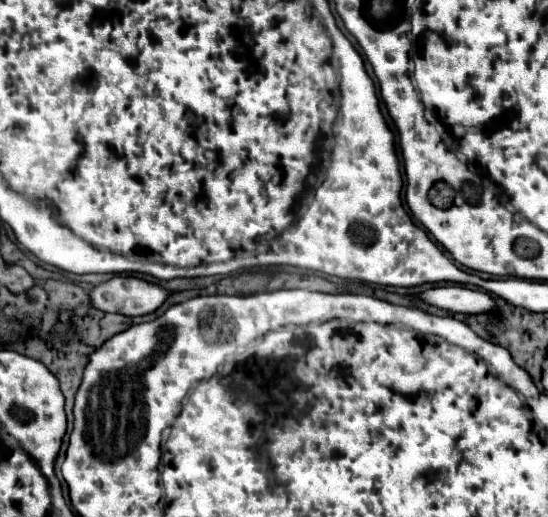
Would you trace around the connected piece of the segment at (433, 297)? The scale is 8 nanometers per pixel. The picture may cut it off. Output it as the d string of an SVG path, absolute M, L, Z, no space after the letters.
M434 287L416 295L428 305L450 313L488 313L496 311L496 303L478 289L468 287Z

